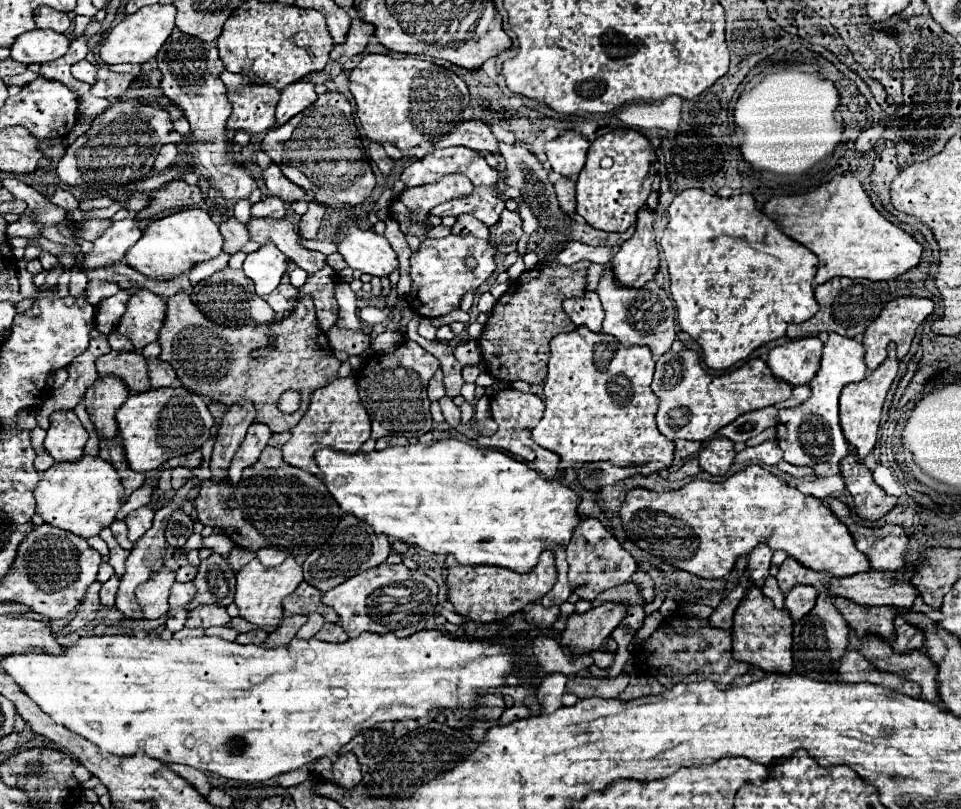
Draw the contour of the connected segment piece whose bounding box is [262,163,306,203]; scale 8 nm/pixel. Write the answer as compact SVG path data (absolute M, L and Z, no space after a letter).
M274 163L266 171L262 171L262 177L266 181L268 191L274 197L280 197L284 203L294 203L294 201L300 201L306 197L306 191L296 187L292 181L284 179L284 175L280 175L280 167L276 167Z

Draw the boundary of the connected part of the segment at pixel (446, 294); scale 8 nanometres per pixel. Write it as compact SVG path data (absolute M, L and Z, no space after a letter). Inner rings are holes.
M444 237L444 239L424 239L416 251L410 255L410 277L412 277L412 291L406 295L410 307L418 315L426 317L440 317L454 311L460 305L460 299L480 287L496 269L494 261L494 247L490 241L476 239L476 237ZM474 257L476 267L470 269L466 259Z

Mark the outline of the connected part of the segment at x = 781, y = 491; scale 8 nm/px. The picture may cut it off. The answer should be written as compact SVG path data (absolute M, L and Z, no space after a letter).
M748 465L746 469L730 475L720 483L692 479L680 489L662 493L636 487L626 493L620 509L620 521L628 539L642 551L704 579L720 579L728 575L734 567L734 561L740 555L750 553L758 543L768 543L770 549L782 549L802 565L814 571L830 571L836 577L848 577L870 569L866 555L856 549L848 527L836 519L830 507L812 495L800 493L796 487L790 487L786 481L762 469L760 465Z

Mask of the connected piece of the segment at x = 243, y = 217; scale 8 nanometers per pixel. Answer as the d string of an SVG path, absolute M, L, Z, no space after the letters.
M242 199L238 201L234 206L234 218L246 225L251 217L251 206L252 204L249 202L248 199Z

